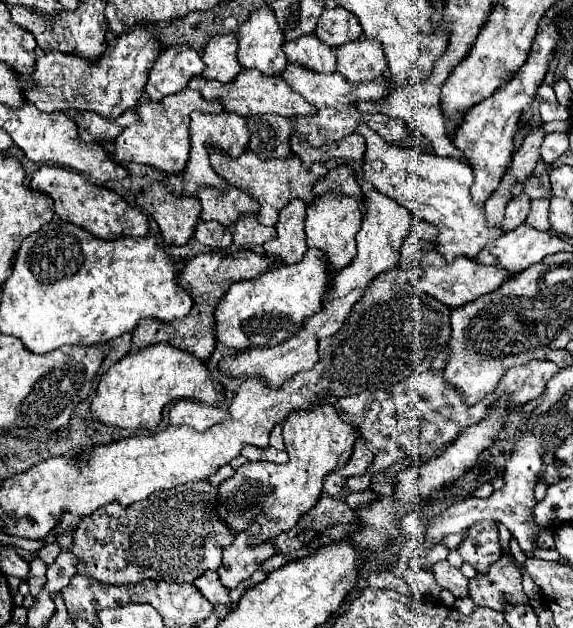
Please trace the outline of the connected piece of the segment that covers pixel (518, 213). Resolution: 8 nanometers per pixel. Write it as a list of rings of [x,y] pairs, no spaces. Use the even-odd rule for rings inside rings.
[[[516,195],[514,199],[510,199],[510,203],[506,207],[506,217],[502,221],[502,227],[506,231],[512,231],[520,223],[524,223],[524,219],[530,213],[530,203],[532,203],[532,199],[528,195]]]

